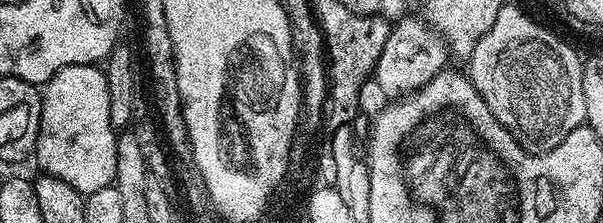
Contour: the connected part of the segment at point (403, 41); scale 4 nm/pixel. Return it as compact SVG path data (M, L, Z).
M401 18L390 27L387 46L383 46L383 54L379 54L379 62L375 69L375 81L389 98L408 96L417 91L437 73L446 67L447 49L445 41L425 23L424 19L409 20Z

